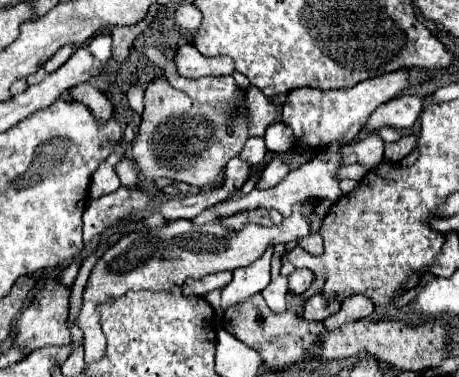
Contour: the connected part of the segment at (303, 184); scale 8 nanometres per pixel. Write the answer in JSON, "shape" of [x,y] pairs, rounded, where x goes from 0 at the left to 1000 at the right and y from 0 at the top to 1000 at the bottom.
{"shape":[[[719,382],[715,393],[702,393],[688,419],[680,419],[675,430],[658,435],[654,446],[636,451],[610,488],[584,499],[584,504],[549,504],[545,515],[519,525],[519,531],[501,531],[501,536],[484,536],[484,541],[471,541],[466,557],[475,562],[475,578],[488,578],[488,573],[505,573],[514,562],[527,562],[527,557],[553,557],[553,552],[597,552],[606,557],[614,573],[632,573],[636,568],[636,546],[645,536],[658,536],[658,531],[671,531],[671,525],[688,525],[688,531],[706,531],[715,525],[719,536],[732,536],[745,509],[741,509],[741,493],[736,493],[736,451],[741,451],[741,430],[745,430],[745,414],[741,414],[741,382]]]}

